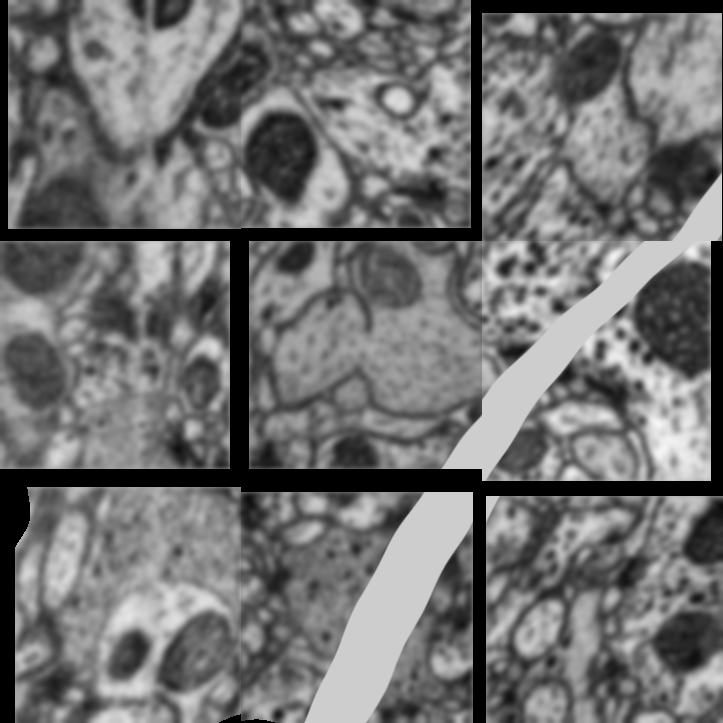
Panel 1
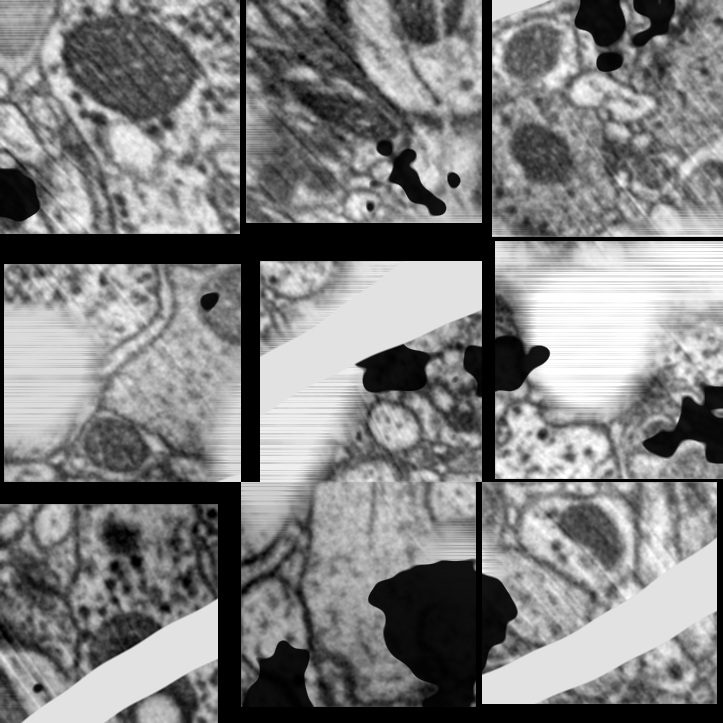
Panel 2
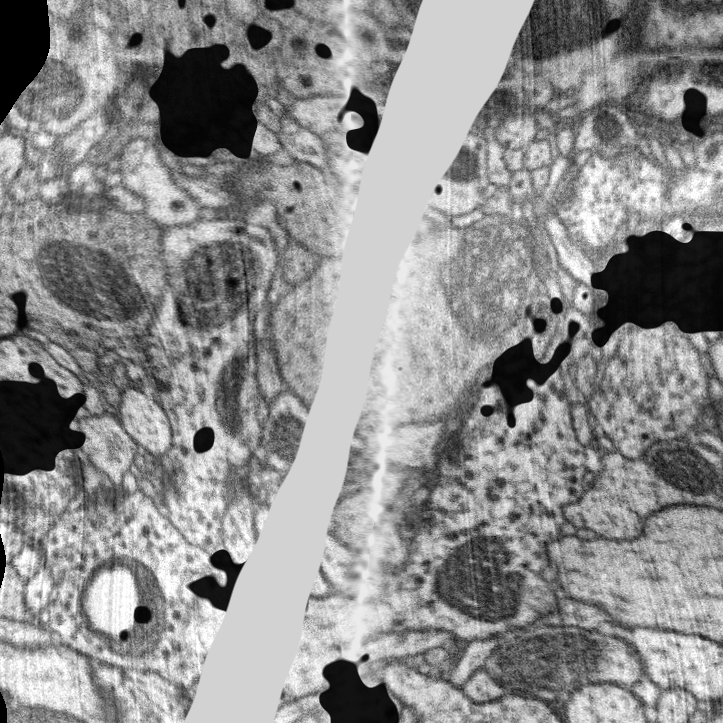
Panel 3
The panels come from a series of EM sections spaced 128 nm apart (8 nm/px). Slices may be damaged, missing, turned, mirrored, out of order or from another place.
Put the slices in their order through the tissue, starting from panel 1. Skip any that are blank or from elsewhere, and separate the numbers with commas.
1, 2, 3

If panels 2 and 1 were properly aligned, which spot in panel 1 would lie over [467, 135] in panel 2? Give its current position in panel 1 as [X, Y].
[129, 134]

